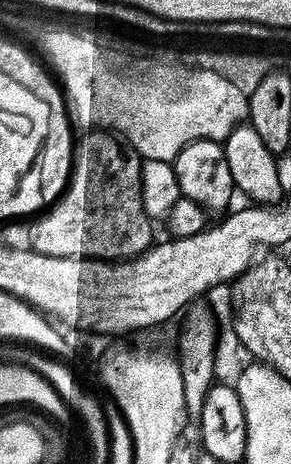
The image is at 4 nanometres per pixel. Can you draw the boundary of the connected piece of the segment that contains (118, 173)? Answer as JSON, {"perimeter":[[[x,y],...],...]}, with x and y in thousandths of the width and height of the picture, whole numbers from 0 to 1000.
{"perimeter":[[[302,284],[289,300],[265,304],[254,315],[247,334],[247,373],[237,381],[230,401],[220,403],[220,416],[162,446],[134,466],[113,468],[110,478],[96,487],[96,522],[93,528],[117,543],[144,543],[158,552],[241,552],[244,556],[364,556],[375,560],[450,560],[474,547],[491,547],[512,530],[526,528],[522,487],[502,448],[488,444],[488,362],[485,338],[440,313],[436,306],[416,302],[402,291],[381,284]]]}

